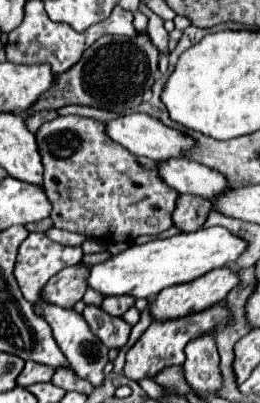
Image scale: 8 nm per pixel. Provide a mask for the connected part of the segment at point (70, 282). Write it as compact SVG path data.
M76 264L76 266L60 270L42 288L40 300L46 302L46 304L56 304L60 308L74 308L74 304L78 300L82 300L82 296L86 292L86 288L84 288L84 268L86 266Z

